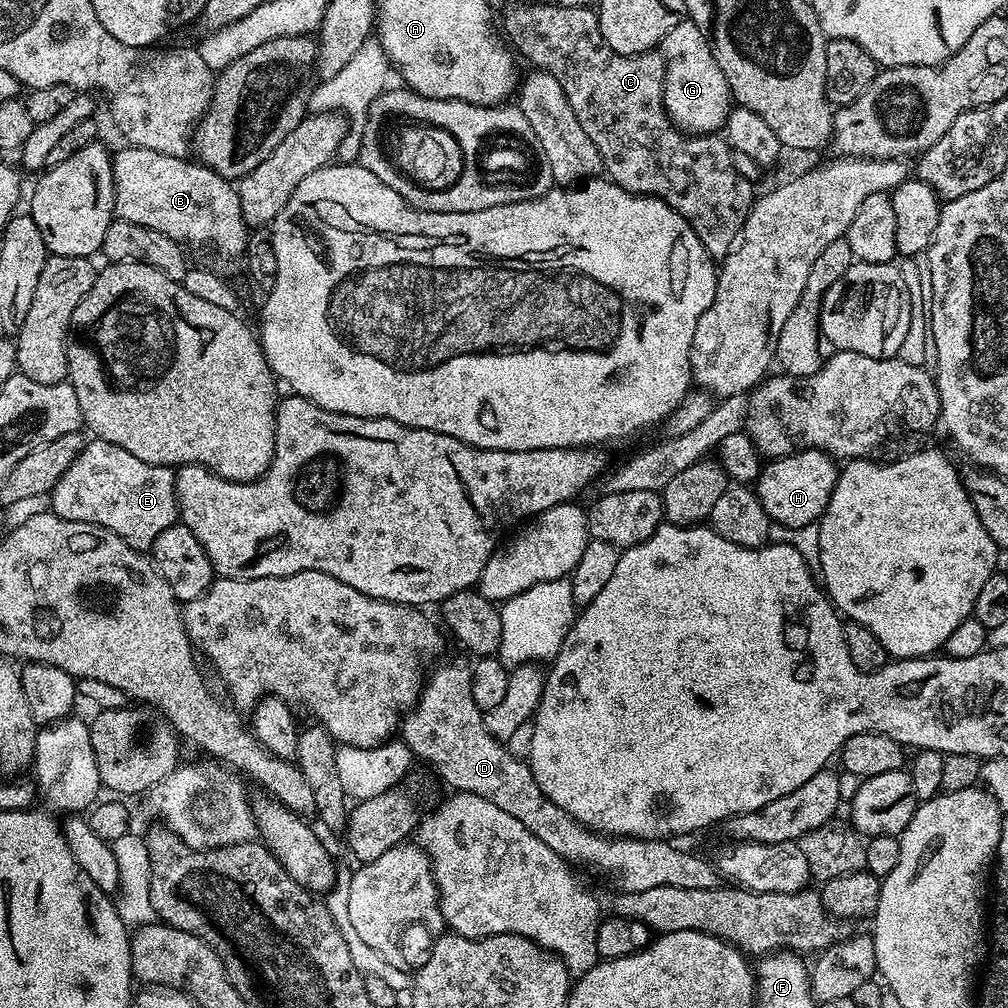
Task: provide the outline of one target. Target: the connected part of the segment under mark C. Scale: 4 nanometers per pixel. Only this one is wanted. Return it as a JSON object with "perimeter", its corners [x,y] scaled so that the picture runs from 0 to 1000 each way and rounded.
{"perimeter":[[[545,2],[545,4],[516,4],[513,8],[506,9],[500,16],[500,32],[508,39],[509,45],[507,44],[507,47],[513,53],[516,51],[528,63],[528,65],[550,73],[550,77],[554,77],[554,81],[565,101],[565,109],[569,109],[570,115],[573,116],[573,121],[577,121],[577,129],[581,129],[581,133],[585,133],[585,141],[589,141],[589,145],[593,145],[598,170],[602,172],[608,183],[619,187],[623,190],[629,190],[632,194],[649,194],[652,198],[656,198],[657,201],[665,203],[687,225],[688,232],[692,232],[696,244],[702,249],[703,254],[707,256],[715,253],[714,238],[723,237],[722,239],[725,239],[734,233],[734,226],[738,222],[738,217],[742,215],[743,206],[748,201],[746,183],[726,164],[728,148],[717,134],[684,133],[677,131],[668,123],[666,117],[663,116],[663,110],[659,108],[659,68],[661,64],[658,51],[634,52],[631,56],[613,54],[597,38],[594,15],[586,7],[566,8],[565,6],[554,5],[551,2]]]}

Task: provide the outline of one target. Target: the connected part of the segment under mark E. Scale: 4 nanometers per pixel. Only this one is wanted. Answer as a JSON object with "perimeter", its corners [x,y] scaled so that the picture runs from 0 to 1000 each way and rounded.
{"perimeter":[[[88,436],[83,445],[69,458],[69,464],[52,483],[50,489],[50,507],[58,514],[65,514],[69,518],[89,518],[117,530],[133,546],[146,549],[150,545],[153,534],[161,530],[161,526],[176,519],[175,502],[175,470],[170,463],[161,460],[141,458],[141,454],[133,454],[129,446],[121,446],[121,442],[113,442],[104,437]]]}

